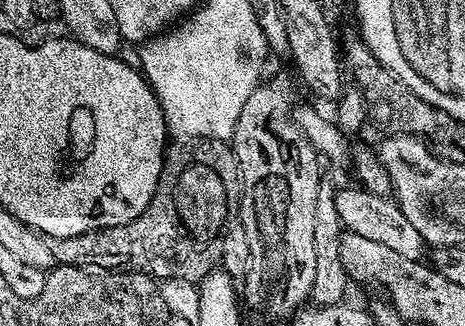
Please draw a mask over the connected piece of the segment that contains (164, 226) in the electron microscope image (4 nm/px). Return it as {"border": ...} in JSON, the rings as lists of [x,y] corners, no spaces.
{"border":[[[218,138],[175,140],[163,155],[159,183],[137,220],[68,238],[47,238],[49,252],[53,252],[53,260],[61,266],[138,272],[150,274],[156,280],[180,278],[198,284],[224,257],[223,229],[230,218],[232,221],[236,217],[240,193],[239,165],[226,141]]]}

